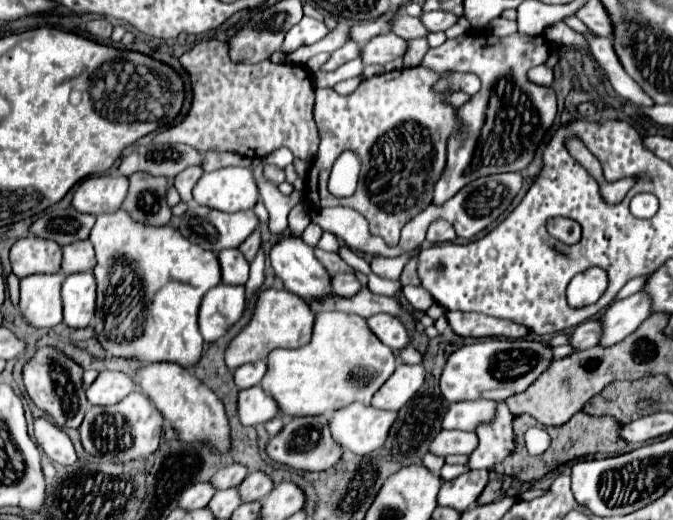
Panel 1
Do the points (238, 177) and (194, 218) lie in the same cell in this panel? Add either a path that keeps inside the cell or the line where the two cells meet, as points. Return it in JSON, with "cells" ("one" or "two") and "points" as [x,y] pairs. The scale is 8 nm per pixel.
{"cells":"two","points":[[192,204],[209,206],[211,209],[214,208],[214,210],[219,210],[227,213],[253,210]]}

